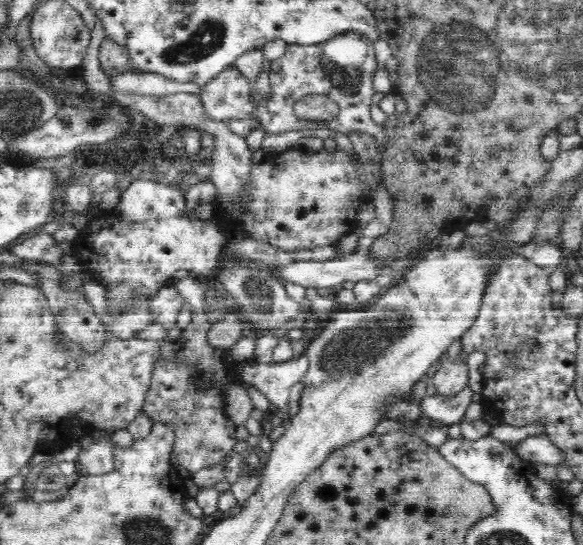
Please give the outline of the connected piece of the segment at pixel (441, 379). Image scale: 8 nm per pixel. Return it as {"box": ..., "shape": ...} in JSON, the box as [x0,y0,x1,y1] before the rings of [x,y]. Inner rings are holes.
{"box":[430,358,468,398],"shape":[[[460,358],[450,360],[446,359],[432,371],[432,380],[430,385],[433,386],[436,396],[446,398],[448,396],[456,396],[458,392],[468,387],[468,365]]]}

